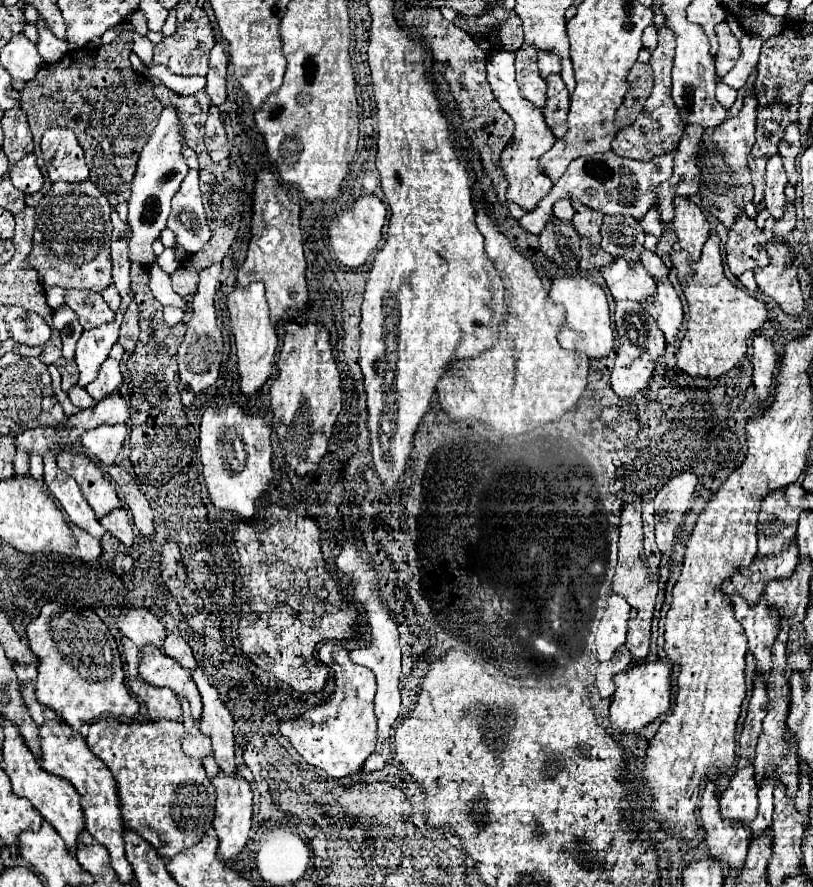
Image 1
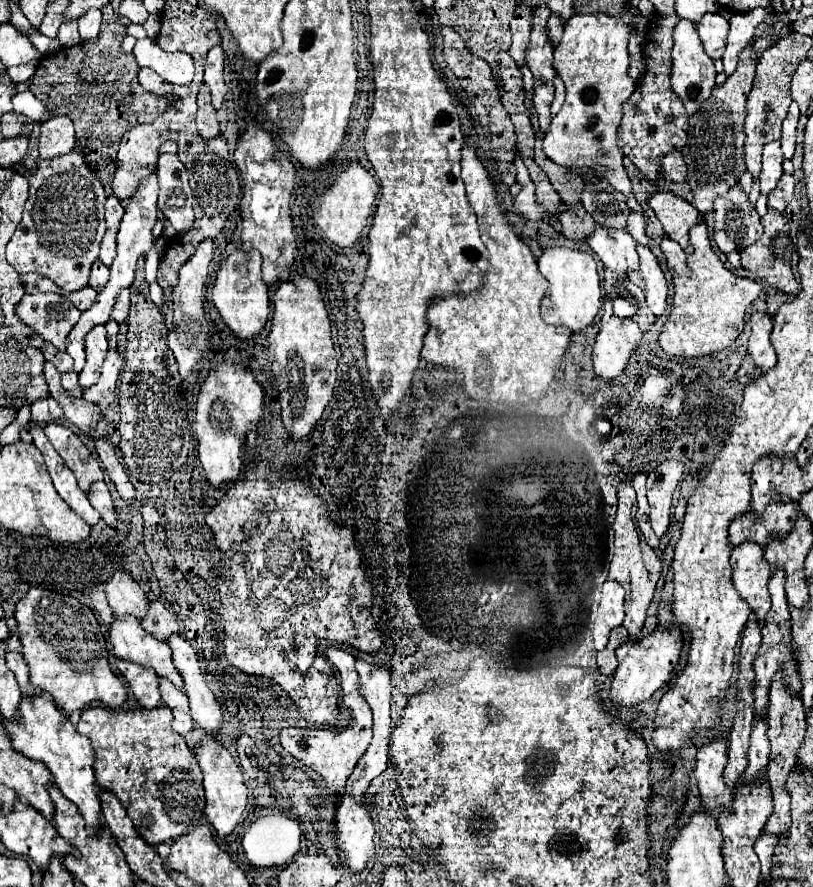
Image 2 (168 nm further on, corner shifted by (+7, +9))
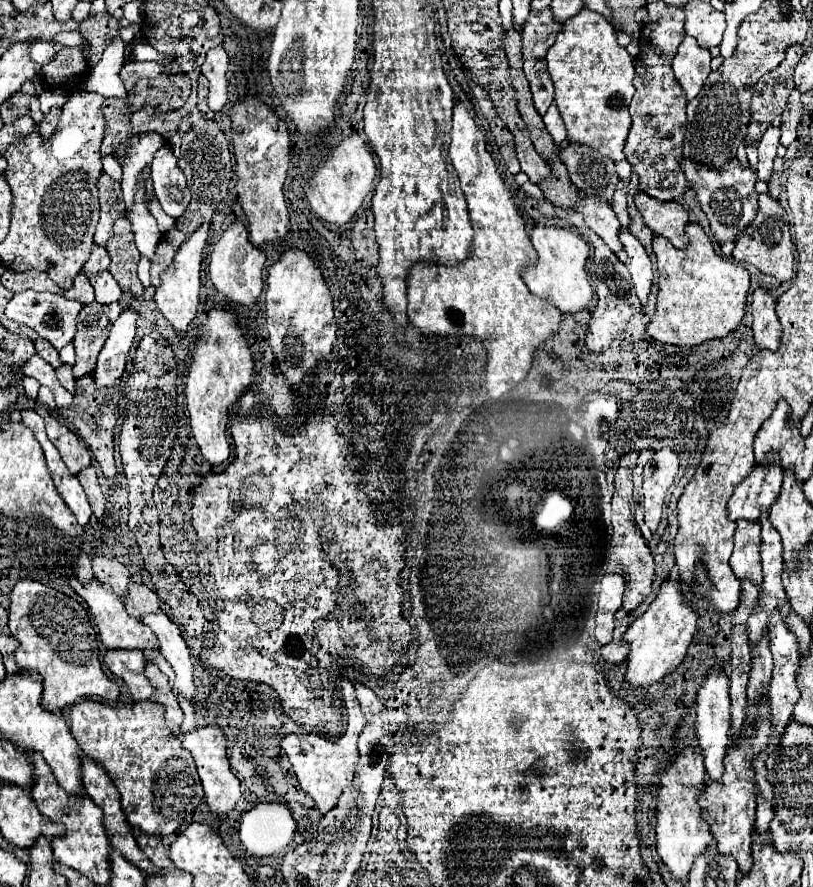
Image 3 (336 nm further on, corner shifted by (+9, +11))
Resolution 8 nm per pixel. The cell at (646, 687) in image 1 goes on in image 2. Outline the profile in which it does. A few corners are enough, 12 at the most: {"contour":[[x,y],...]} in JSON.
{"contour":[[657,627],[617,649],[611,701],[631,707],[669,681],[683,635]]}

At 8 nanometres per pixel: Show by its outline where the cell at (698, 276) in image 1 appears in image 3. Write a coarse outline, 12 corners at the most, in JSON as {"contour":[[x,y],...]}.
{"contour":[[699,223],[687,249],[653,239],[657,309],[647,333],[695,347],[733,333],[749,271]]}

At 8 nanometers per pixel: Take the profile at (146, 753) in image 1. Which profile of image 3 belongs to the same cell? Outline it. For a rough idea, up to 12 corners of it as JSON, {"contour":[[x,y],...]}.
{"contour":[[155,701],[71,709],[71,733],[163,837],[203,801]]}

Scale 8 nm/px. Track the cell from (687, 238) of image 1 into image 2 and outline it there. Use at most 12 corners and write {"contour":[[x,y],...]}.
{"contour":[[655,193],[647,203],[665,235],[687,253],[689,229],[699,211],[673,193]]}

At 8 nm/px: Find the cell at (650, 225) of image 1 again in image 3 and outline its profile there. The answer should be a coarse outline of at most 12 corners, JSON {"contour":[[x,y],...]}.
{"contour":[[601,13],[545,59],[567,141],[625,159],[635,63]]}

